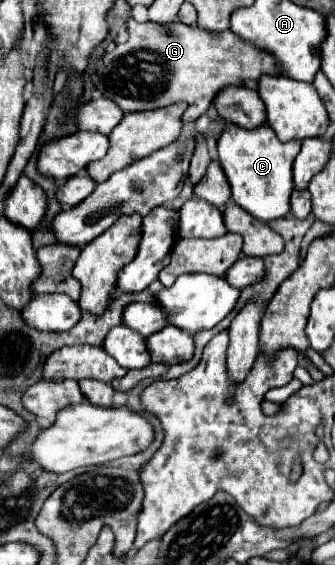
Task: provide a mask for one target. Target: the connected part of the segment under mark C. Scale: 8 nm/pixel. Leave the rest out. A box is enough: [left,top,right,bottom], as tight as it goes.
[217,124,301,222]

